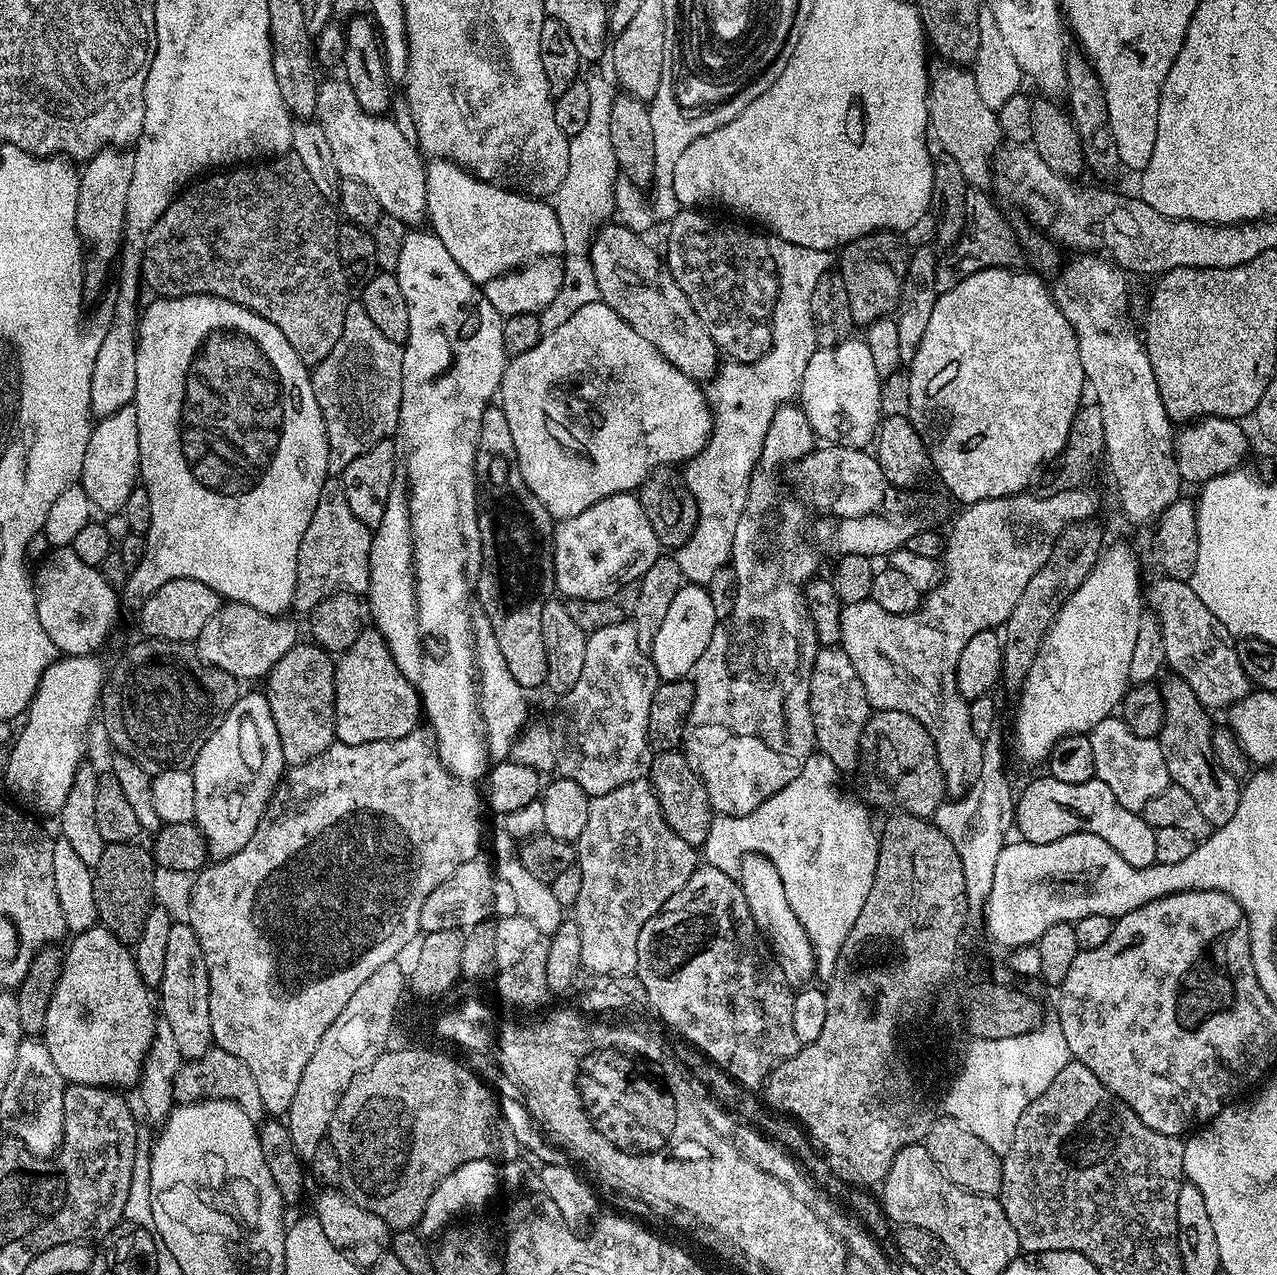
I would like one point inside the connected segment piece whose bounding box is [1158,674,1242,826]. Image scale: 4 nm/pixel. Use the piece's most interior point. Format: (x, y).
(1186, 737)

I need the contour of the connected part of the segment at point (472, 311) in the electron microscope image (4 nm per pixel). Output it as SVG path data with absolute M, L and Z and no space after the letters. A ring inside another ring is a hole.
M431 230L409 231L406 242L402 242L402 254L398 257L398 266L394 275L398 278L398 286L402 286L402 294L406 294L406 302L410 310L410 334L404 339L402 354L402 402L398 414L398 426L394 443L396 446L396 473L390 490L390 502L386 502L386 514L382 514L382 522L372 533L370 546L370 582L366 593L366 608L370 613L371 623L380 631L382 638L386 638L390 654L406 674L406 678L420 695L423 715L436 735L436 752L440 760L460 780L469 782L479 781L487 776L488 769L493 764L505 759L516 737L524 731L529 723L528 700L526 690L514 682L514 674L506 667L502 654L498 650L498 640L494 638L494 630L490 630L490 620L482 610L480 601L476 598L474 580L470 574L480 571L480 527L478 526L478 485L476 482L476 451L478 438L482 430L482 414L493 403L497 395L506 357L502 346L502 326L504 317L482 294L482 290L450 258L450 250L442 246L442 242Z

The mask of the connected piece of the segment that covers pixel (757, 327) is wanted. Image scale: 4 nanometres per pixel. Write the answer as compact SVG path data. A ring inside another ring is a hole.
M681 210L672 221L667 225L668 231L668 256L666 252L666 263L670 274L674 278L674 282L678 282L678 286L682 286L682 294L686 294L686 298L690 302L690 306L694 306L694 314L698 314L698 318L702 322L702 326L706 326L706 330L710 334L710 338L714 338L717 349L721 353L724 352L725 357L731 358L733 361L749 364L758 358L762 358L772 349L772 311L776 305L776 295L778 294L778 282L776 281L776 267L770 258L770 250L768 249L768 240L760 237L756 232L747 232L744 228L739 228L736 224L723 224L720 220L715 220L712 216L707 216L704 210Z

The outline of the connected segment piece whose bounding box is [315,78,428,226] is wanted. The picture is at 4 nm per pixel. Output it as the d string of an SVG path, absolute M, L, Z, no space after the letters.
M347 80L319 81L316 90L315 119L326 134L327 143L341 177L362 182L370 194L378 198L381 213L398 218L403 224L420 226L425 223L426 167L425 157L408 136L387 115L375 116L364 112L354 98Z

